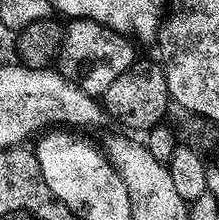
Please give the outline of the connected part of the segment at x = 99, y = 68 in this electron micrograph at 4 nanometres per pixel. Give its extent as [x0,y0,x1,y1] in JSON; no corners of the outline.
[59,18,134,96]

